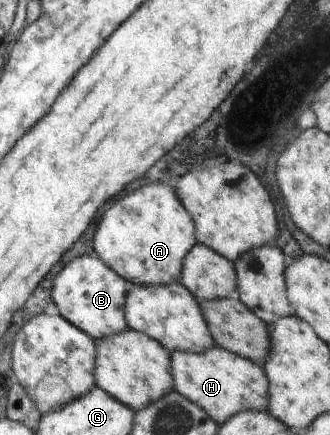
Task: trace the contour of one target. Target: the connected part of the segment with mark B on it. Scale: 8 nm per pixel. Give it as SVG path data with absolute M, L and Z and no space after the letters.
M84 255L68 261L62 267L53 279L51 296L60 316L96 341L128 329L123 315L128 287L128 282L107 267L96 255Z

